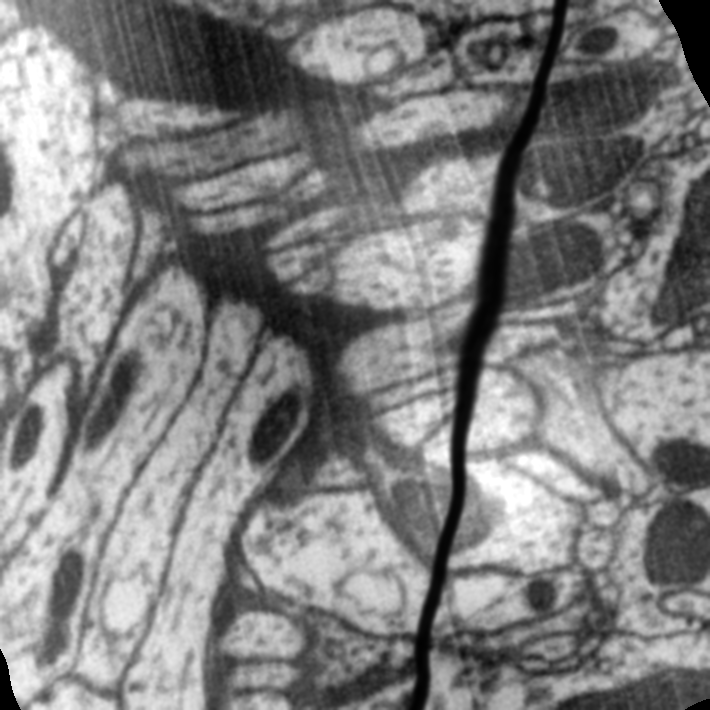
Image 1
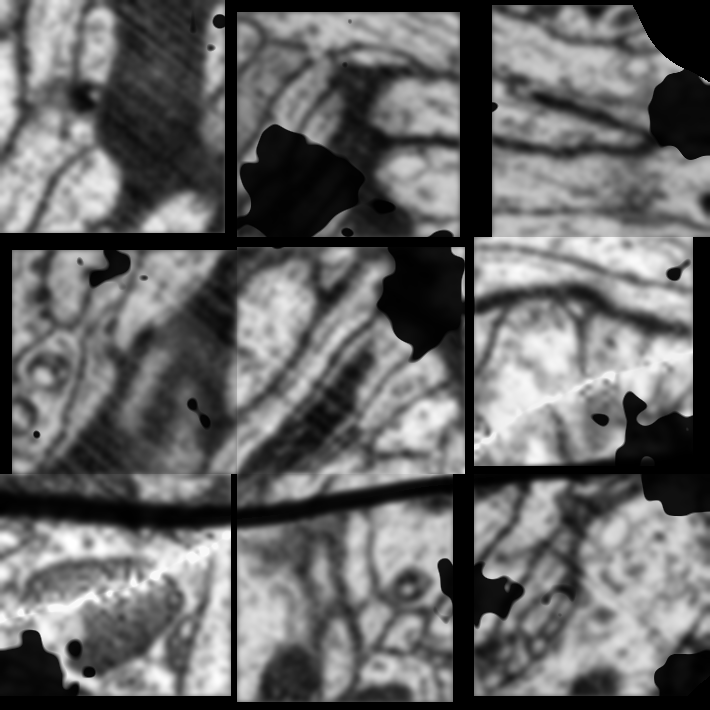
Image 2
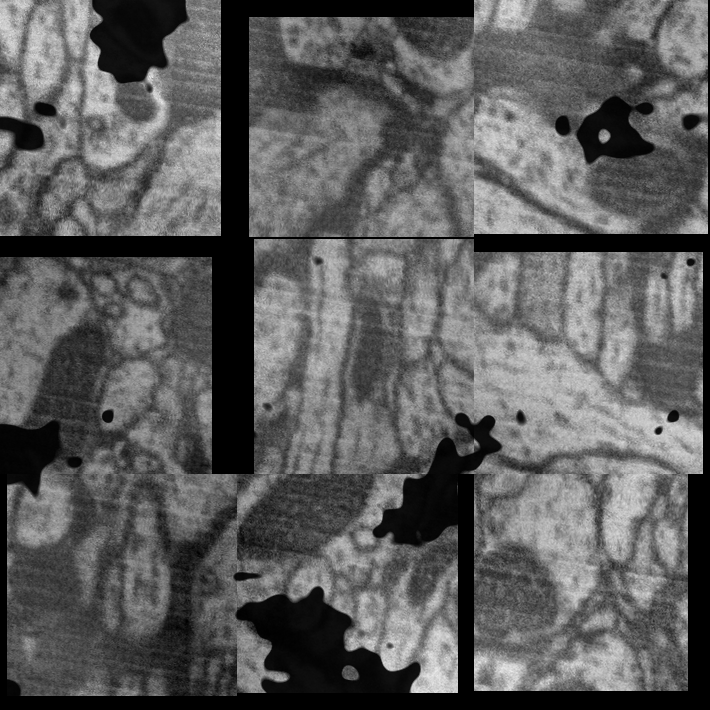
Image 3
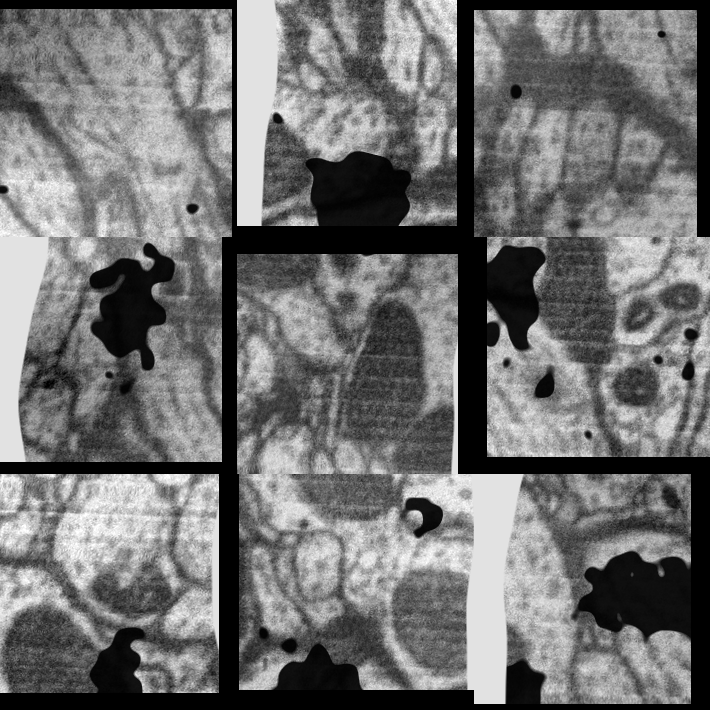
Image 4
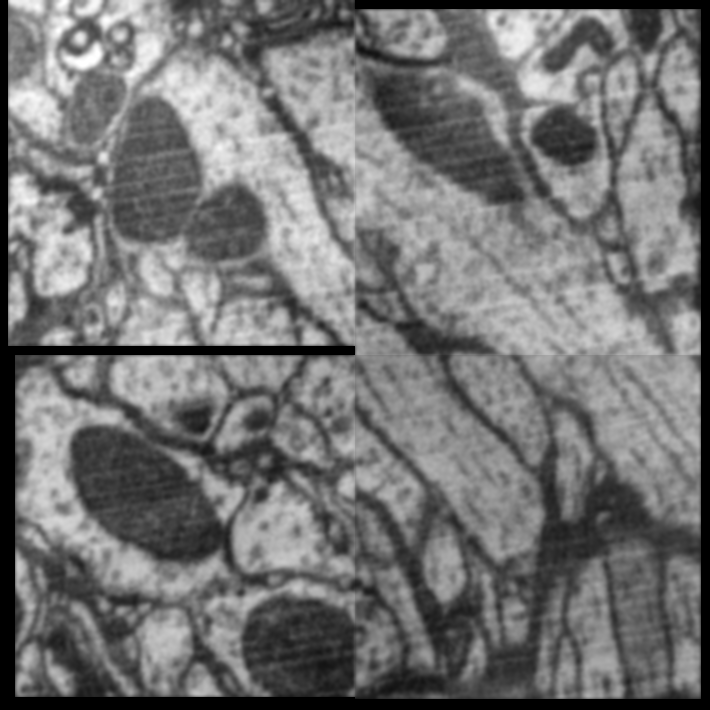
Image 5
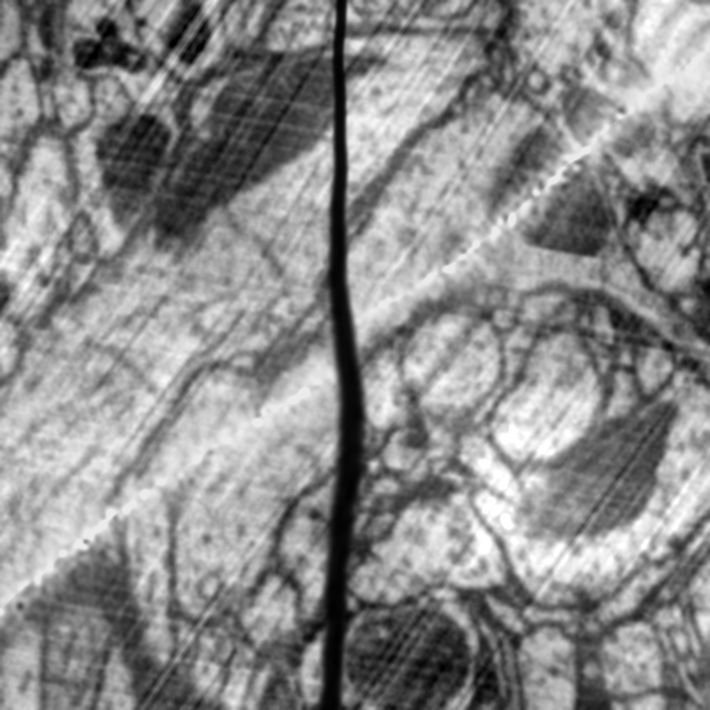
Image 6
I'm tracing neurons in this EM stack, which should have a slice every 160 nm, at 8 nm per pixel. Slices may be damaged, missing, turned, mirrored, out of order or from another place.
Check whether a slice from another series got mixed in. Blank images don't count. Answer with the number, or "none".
none

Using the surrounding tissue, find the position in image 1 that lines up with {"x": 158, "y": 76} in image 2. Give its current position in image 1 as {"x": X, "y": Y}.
{"x": 186, "y": 65}

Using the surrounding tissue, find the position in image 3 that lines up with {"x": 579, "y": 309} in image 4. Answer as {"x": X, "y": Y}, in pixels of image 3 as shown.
{"x": 204, "y": 52}

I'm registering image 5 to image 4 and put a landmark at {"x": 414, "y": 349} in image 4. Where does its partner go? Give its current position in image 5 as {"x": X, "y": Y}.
{"x": 173, "y": 121}

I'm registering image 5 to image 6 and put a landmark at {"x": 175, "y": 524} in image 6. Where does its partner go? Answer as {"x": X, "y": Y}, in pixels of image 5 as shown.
{"x": 547, "y": 519}

